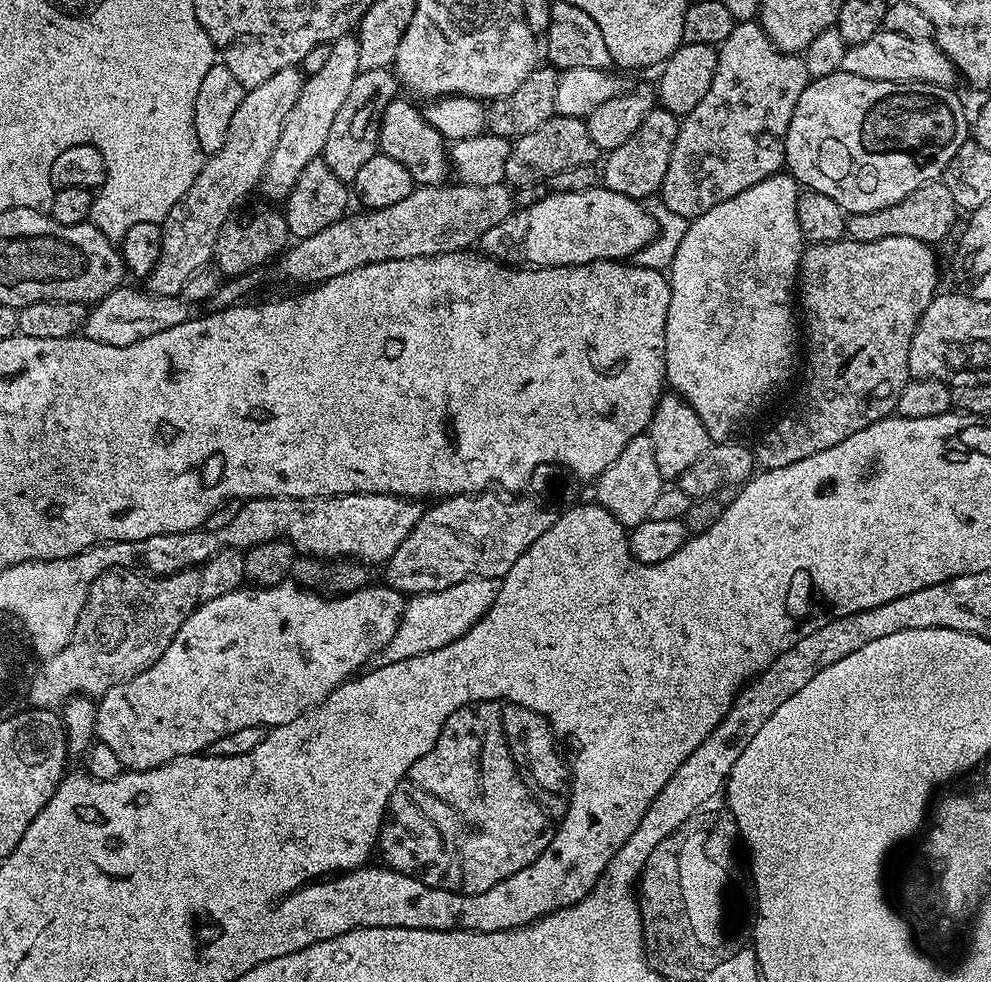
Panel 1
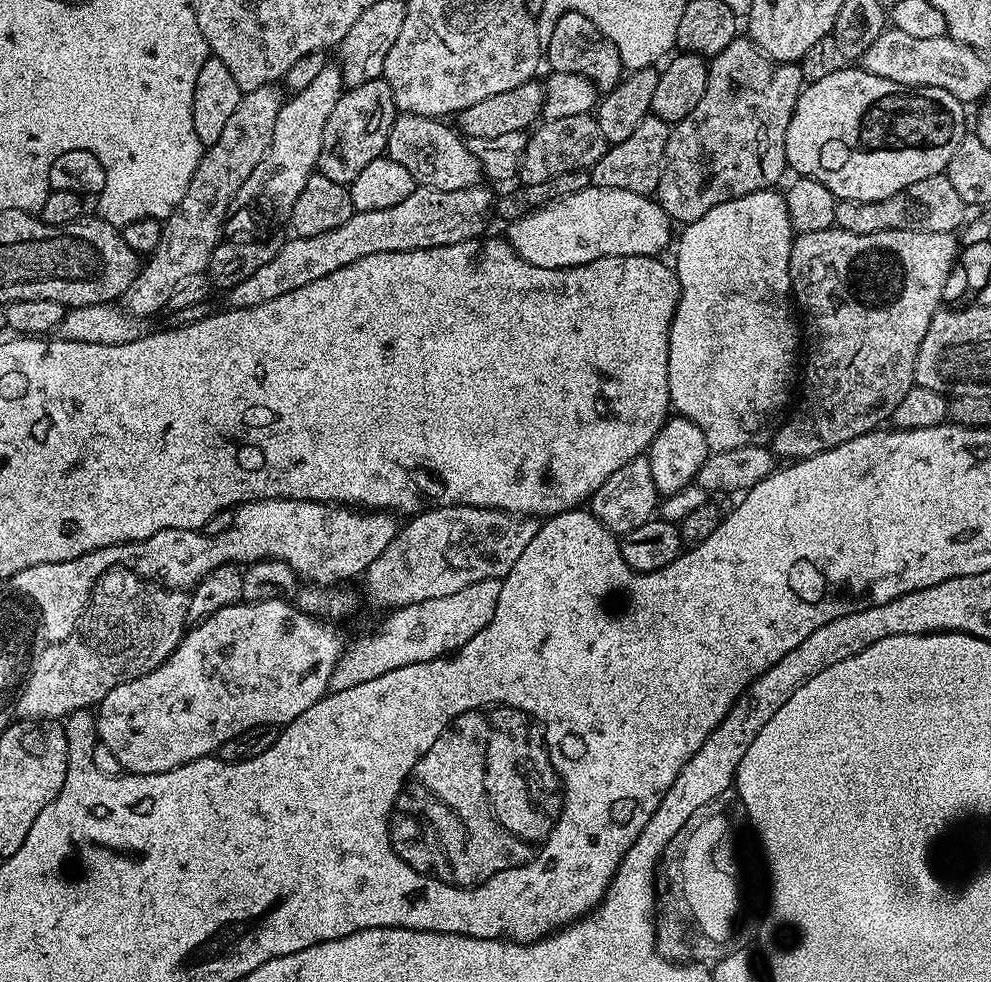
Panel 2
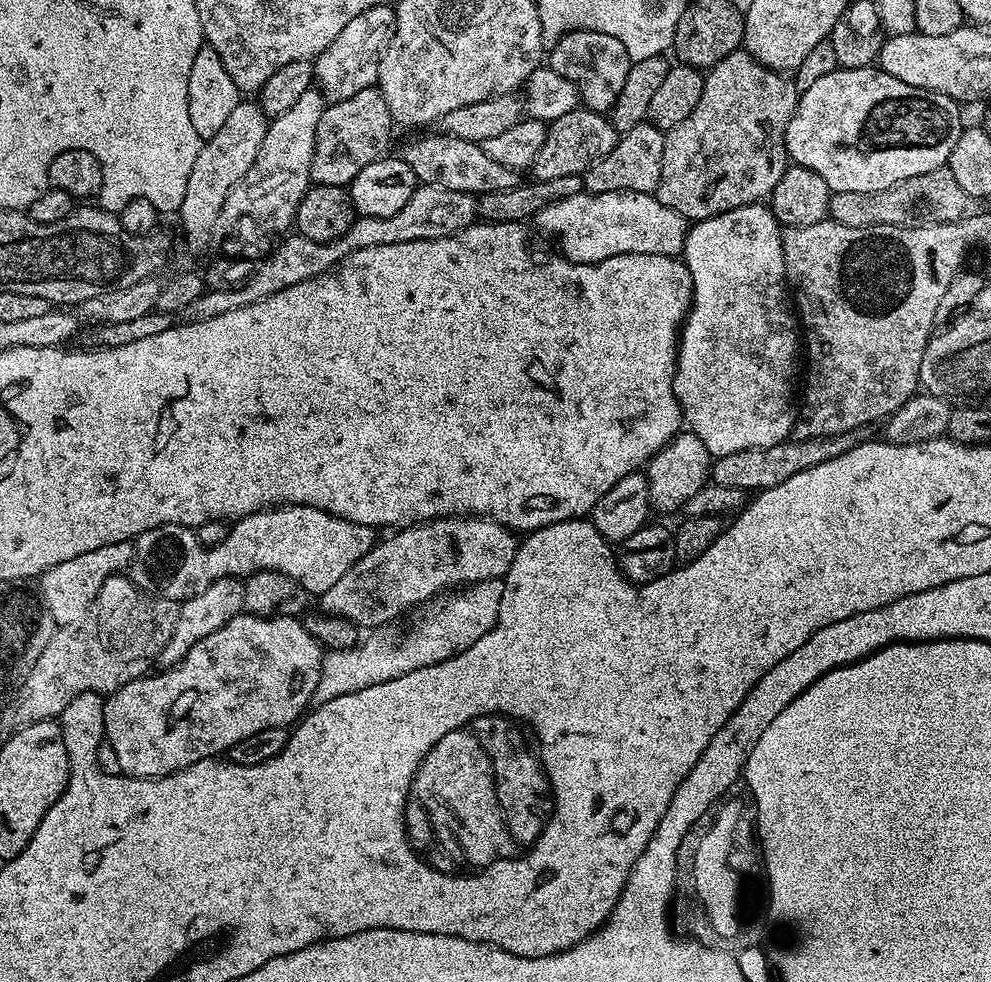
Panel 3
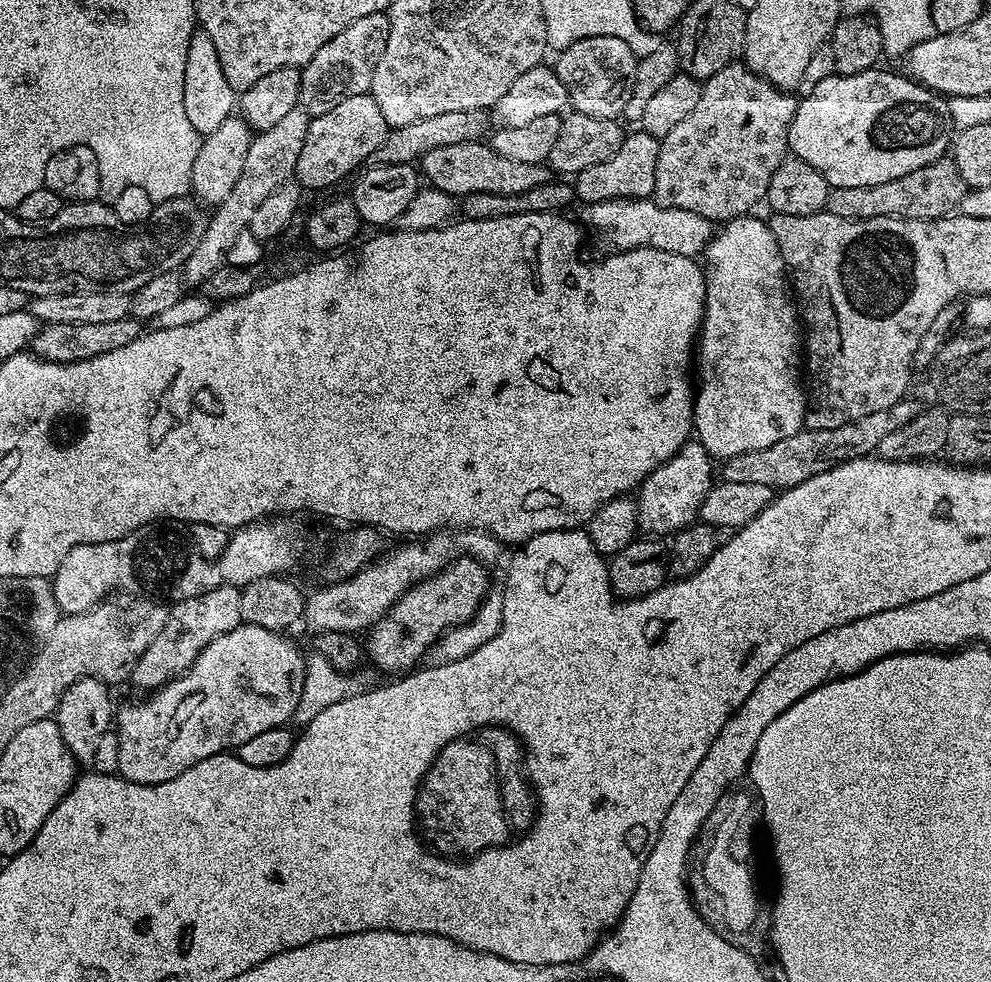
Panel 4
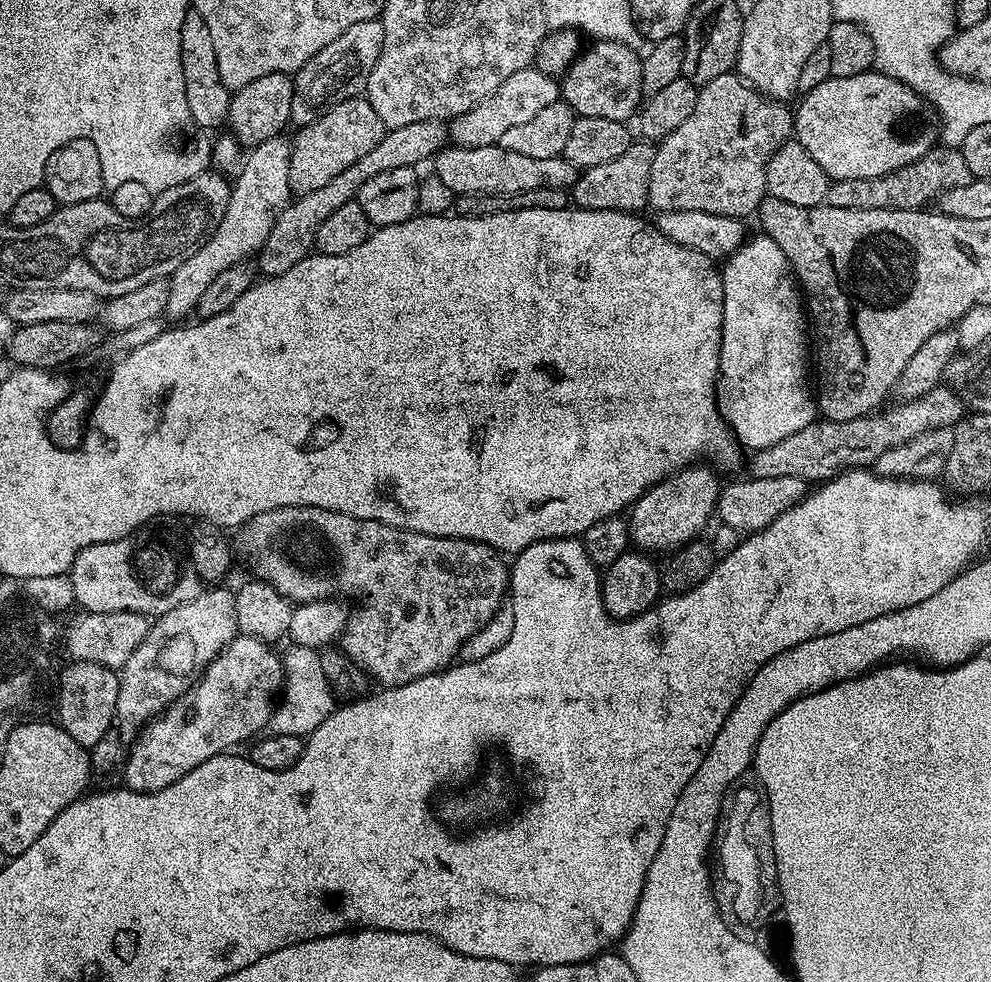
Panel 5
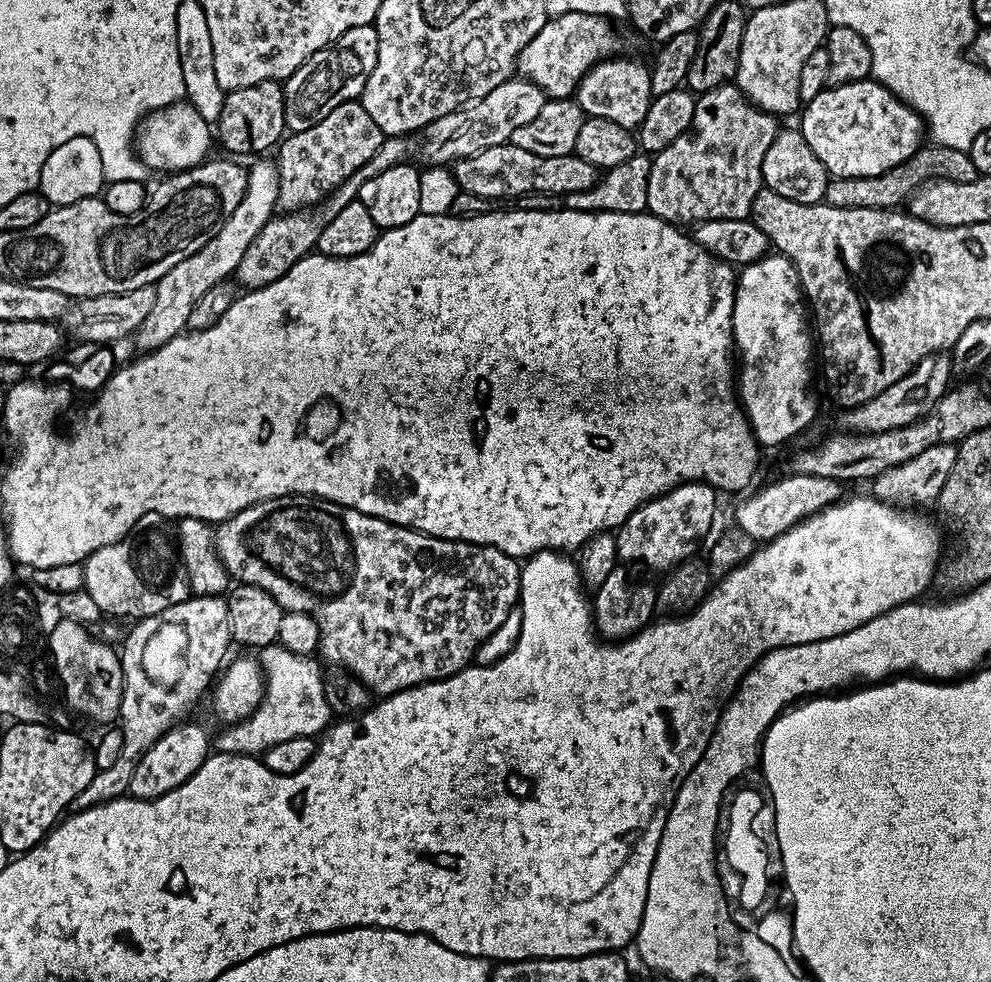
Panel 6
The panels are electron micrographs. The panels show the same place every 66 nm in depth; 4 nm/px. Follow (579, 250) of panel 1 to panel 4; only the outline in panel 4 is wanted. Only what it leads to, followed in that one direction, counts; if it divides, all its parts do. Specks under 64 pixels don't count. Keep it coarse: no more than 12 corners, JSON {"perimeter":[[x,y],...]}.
{"perimeter":[[647,200],[583,205],[616,250],[699,257],[713,221]]}

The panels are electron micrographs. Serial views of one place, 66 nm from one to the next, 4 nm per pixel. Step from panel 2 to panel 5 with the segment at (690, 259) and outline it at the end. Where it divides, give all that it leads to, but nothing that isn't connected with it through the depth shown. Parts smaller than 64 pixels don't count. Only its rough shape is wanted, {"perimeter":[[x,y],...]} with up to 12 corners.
{"perimeter":[[756,234],[722,264],[720,417],[744,450],[817,419],[802,292]]}

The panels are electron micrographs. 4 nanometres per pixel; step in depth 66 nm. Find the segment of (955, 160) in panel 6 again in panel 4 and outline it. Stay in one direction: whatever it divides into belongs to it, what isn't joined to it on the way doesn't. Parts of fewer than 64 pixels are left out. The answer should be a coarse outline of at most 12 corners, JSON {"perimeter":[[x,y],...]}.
{"perimeter":[[951,155],[828,189],[840,218],[937,220],[969,190]]}

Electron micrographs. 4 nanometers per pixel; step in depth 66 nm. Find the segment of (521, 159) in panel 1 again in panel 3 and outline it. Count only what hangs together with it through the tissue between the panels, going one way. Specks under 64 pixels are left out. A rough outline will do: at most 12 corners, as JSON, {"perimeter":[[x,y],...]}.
{"perimeter":[[577,108],[549,123],[531,166],[537,180],[583,175],[620,134]]}

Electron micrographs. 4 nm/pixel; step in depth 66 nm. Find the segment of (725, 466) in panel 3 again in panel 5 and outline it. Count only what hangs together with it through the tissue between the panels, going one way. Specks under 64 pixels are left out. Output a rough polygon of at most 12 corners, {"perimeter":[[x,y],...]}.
{"perimeter":[[934,388],[850,422],[820,418],[753,451],[751,479],[827,482],[952,428],[958,394]]}

